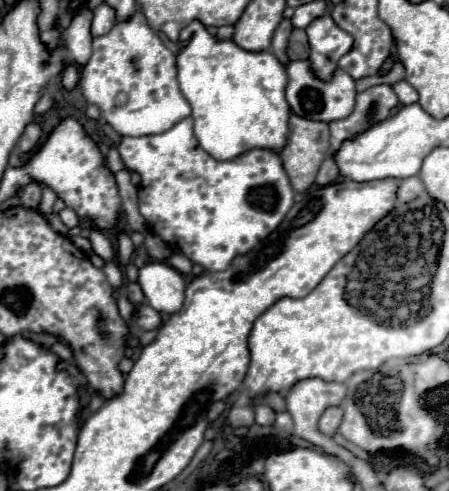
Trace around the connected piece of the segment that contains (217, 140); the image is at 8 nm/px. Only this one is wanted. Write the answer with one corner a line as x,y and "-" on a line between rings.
194,20
190,26
186,26
180,34
180,40
188,40
188,46
180,50
178,54
178,82
180,90
186,96
188,104
192,106
192,118
194,118
194,134
198,144
212,154
212,158
220,162
228,162
232,158
238,158
240,154
264,148
280,154
286,142
288,134
288,118
290,108
284,98
284,90
288,84
288,76
284,66
278,62
278,58
272,52
246,52
238,48
232,40
220,42
216,36
208,34
208,30

